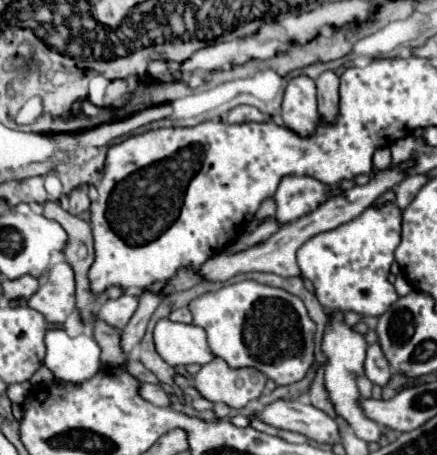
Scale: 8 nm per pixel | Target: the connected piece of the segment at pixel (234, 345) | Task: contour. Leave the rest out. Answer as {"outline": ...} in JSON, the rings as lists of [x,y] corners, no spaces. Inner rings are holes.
{"outline":[[[240,281],[234,285],[224,285],[214,293],[206,293],[190,303],[190,313],[194,325],[202,327],[208,335],[210,351],[224,359],[232,369],[254,367],[262,371],[274,385],[290,385],[306,377],[308,369],[314,365],[314,333],[316,323],[308,317],[304,301],[284,289],[268,287],[256,281]]]}

